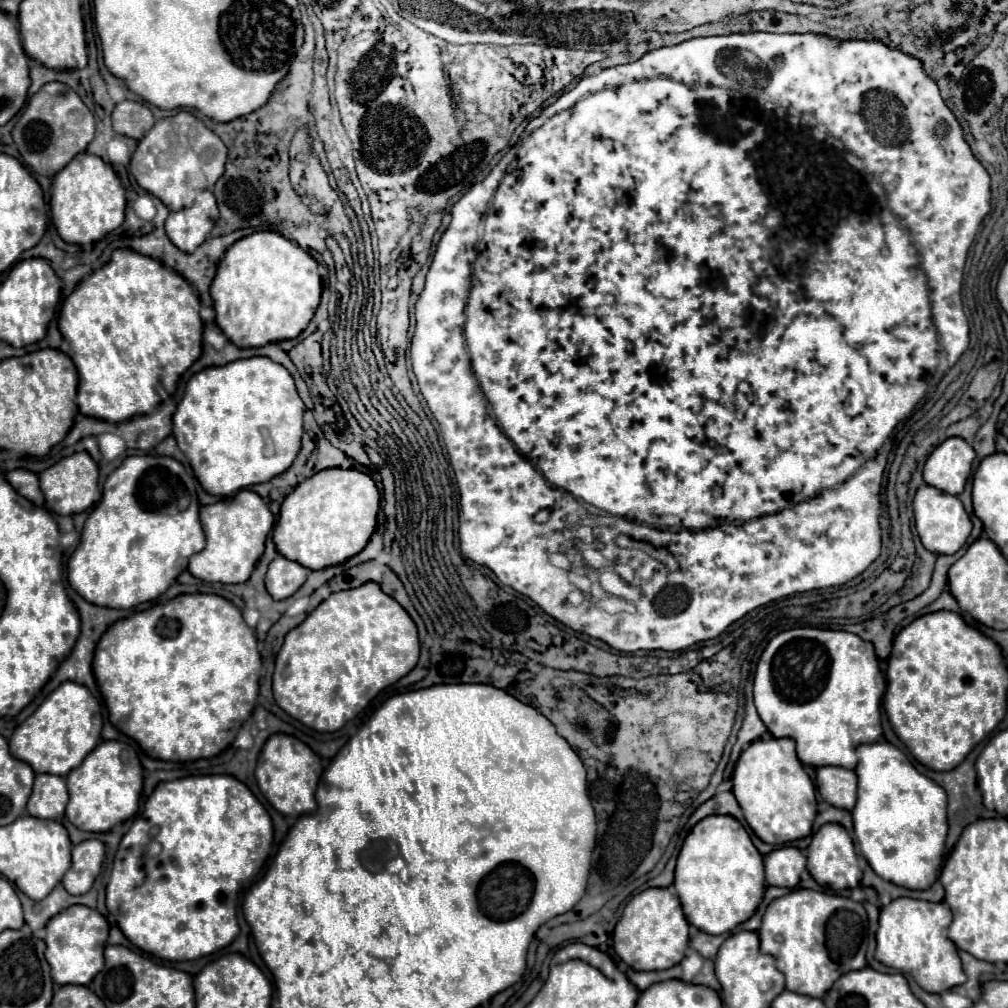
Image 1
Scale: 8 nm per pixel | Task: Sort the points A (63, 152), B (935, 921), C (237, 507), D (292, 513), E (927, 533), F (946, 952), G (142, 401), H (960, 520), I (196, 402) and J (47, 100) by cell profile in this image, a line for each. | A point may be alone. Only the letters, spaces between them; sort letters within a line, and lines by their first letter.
A J
B F
C
D
E H
G
I

